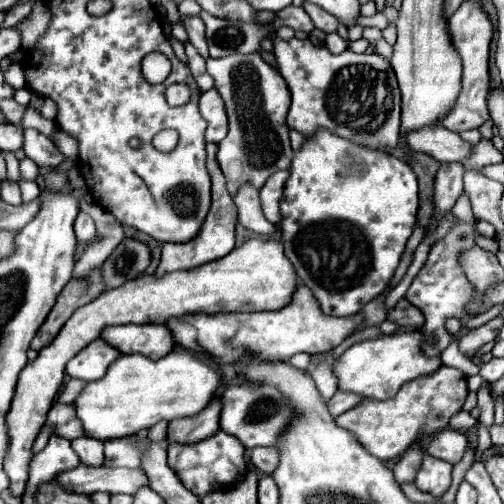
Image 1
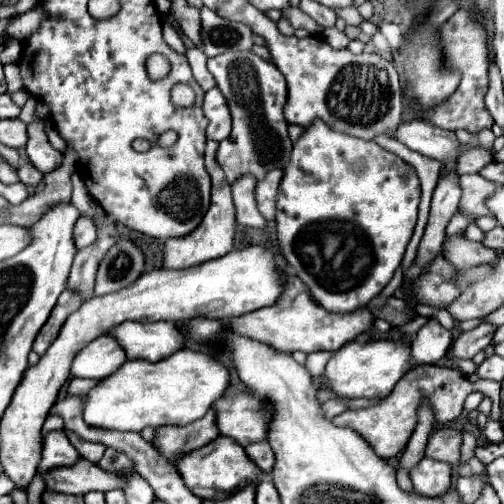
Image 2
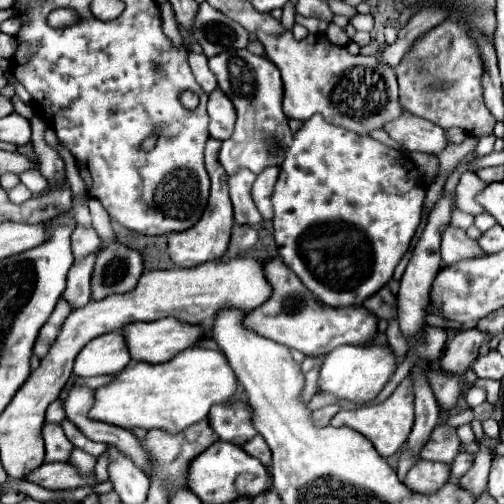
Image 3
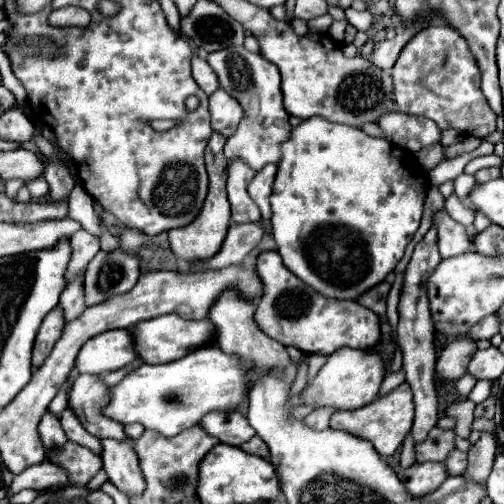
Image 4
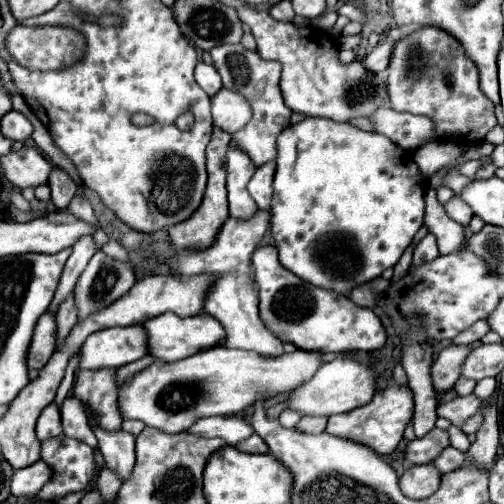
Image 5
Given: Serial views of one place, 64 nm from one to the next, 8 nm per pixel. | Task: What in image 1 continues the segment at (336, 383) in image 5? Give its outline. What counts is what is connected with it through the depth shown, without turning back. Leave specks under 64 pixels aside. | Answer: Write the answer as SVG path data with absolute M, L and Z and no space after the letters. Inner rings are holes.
M404 332L404 334L392 334L382 336L376 340L364 340L358 344L352 344L336 362L334 362L334 374L338 376L338 388L344 392L354 392L362 398L374 398L374 400L388 400L392 398L402 384L408 380L414 380L424 374L432 374L440 368L440 358L426 358L420 352L420 342L424 340L422 332Z

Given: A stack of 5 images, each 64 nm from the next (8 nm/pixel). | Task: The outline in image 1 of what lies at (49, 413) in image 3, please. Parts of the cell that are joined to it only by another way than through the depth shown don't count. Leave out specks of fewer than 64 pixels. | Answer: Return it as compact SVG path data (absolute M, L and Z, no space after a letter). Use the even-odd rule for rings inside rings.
M44 426L41 429L32 449L33 455L36 455L38 452L42 451L45 448L50 436L53 433L52 431L53 429L48 426Z

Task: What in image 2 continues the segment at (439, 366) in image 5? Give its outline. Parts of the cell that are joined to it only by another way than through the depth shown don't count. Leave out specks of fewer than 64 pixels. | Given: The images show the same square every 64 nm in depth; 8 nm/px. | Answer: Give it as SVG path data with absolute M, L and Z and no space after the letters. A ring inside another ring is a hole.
M480 324L468 332L462 332L450 346L450 352L458 360L472 360L480 350L484 350L492 338L496 328L490 324Z

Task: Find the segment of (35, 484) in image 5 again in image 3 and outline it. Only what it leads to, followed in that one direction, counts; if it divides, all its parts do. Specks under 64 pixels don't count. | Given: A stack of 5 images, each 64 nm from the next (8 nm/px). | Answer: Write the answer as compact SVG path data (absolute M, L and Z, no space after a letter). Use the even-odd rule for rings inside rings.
M46 462L32 470L26 476L28 482L34 482L38 486L44 486L48 490L68 490L68 488L78 488L78 486L94 486L94 474L82 476L74 466L66 462Z

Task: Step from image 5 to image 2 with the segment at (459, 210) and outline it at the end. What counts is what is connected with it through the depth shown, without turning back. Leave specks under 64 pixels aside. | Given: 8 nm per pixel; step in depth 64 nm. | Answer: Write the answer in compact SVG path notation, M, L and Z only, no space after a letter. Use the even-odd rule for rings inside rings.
M456 212L456 214L452 216L452 220L450 220L448 228L446 228L446 234L450 236L450 234L458 234L458 232L464 232L468 224L470 224L470 218L466 218L464 214Z

